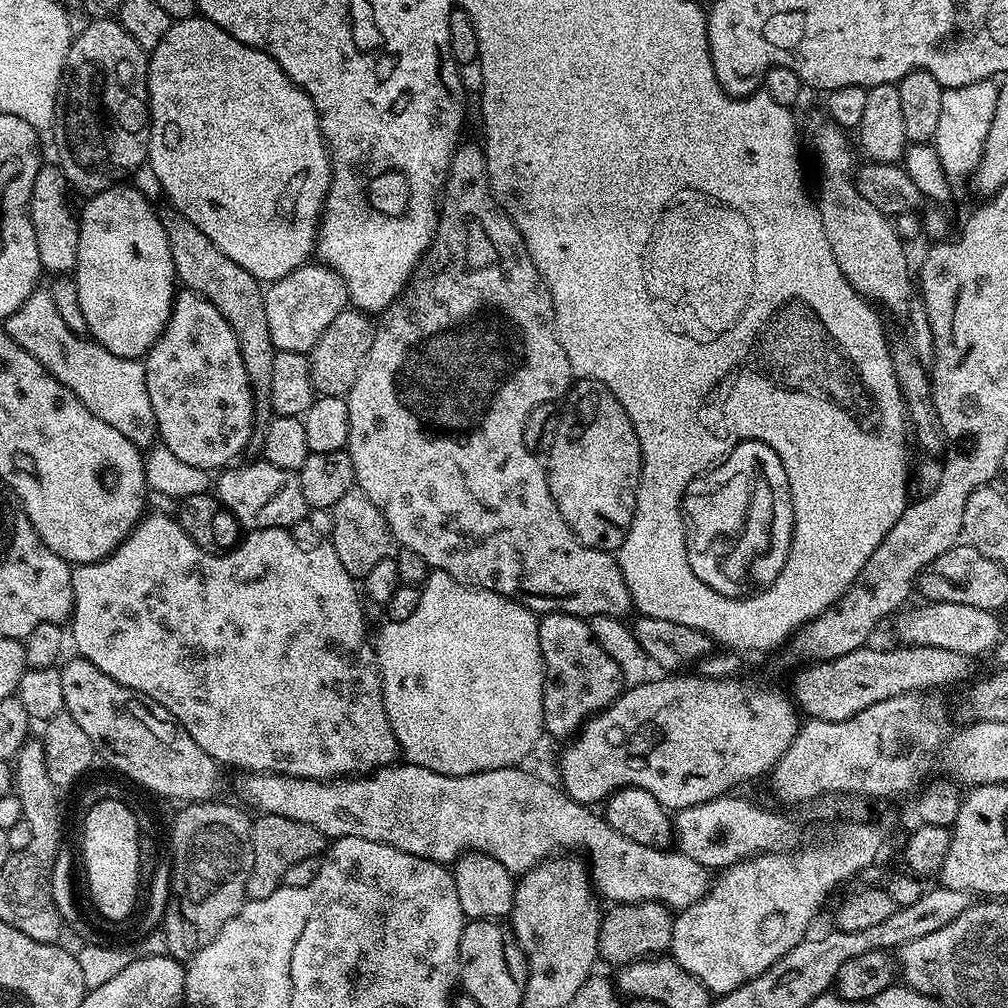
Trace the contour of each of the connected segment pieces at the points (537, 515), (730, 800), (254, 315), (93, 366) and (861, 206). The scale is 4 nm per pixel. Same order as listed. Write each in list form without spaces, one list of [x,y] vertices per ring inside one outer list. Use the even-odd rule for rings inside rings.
[[[461,143],[450,162],[448,176],[444,179],[440,221],[432,245],[417,262],[416,269],[412,271],[412,277],[408,279],[408,284],[399,298],[379,313],[370,354],[366,354],[366,362],[358,374],[358,382],[354,382],[346,397],[350,414],[350,434],[346,451],[354,466],[355,487],[361,488],[366,498],[370,498],[370,502],[374,502],[378,510],[382,510],[382,518],[386,518],[388,529],[392,531],[392,539],[400,548],[414,550],[414,554],[426,558],[429,569],[450,574],[450,578],[468,588],[481,588],[508,596],[519,604],[525,604],[530,611],[537,614],[561,612],[581,618],[596,615],[624,618],[628,611],[633,611],[634,605],[630,590],[626,586],[626,578],[622,578],[620,563],[611,552],[585,546],[574,534],[574,530],[566,526],[566,518],[558,514],[558,506],[550,494],[545,465],[541,457],[528,448],[524,441],[526,422],[532,411],[538,406],[567,396],[573,383],[570,358],[566,358],[566,350],[562,350],[560,339],[556,337],[554,302],[548,283],[542,278],[542,274],[538,274],[538,266],[534,266],[516,223],[492,192],[483,147],[479,143]]]
[[[740,794],[719,796],[710,802],[681,808],[675,813],[674,840],[679,851],[694,858],[694,862],[703,868],[723,870],[761,852],[787,852],[797,843],[795,840],[800,836],[800,828],[794,821],[767,812],[736,795]]]
[[[171,206],[159,209],[160,221],[166,230],[166,242],[170,242],[170,258],[174,262],[176,279],[185,289],[196,292],[214,306],[226,322],[234,330],[238,338],[238,346],[242,354],[242,362],[246,366],[248,385],[252,388],[252,415],[254,428],[251,447],[256,450],[264,447],[264,431],[268,429],[268,421],[272,419],[272,379],[274,378],[274,362],[276,347],[270,338],[270,326],[266,326],[266,306],[264,305],[265,285],[250,270],[242,270],[234,258],[226,258],[218,246],[186,214]]]
[[[33,290],[30,298],[26,298],[17,312],[8,317],[6,327],[10,338],[34,354],[44,369],[58,378],[62,386],[70,389],[78,402],[90,410],[90,414],[114,426],[118,434],[126,434],[126,438],[130,438],[130,442],[134,442],[141,450],[147,449],[157,439],[154,410],[151,408],[143,363],[130,358],[118,358],[118,354],[110,354],[110,350],[95,340],[75,336],[70,326],[62,322],[51,291]]]
[[[821,118],[812,128],[812,148],[816,151],[816,160],[820,163],[820,196],[818,192],[818,203],[820,205],[820,213],[822,214],[822,226],[826,230],[826,242],[830,242],[830,250],[834,250],[834,262],[838,262],[838,270],[842,270],[842,274],[850,282],[850,286],[854,286],[854,290],[858,290],[858,294],[863,296],[865,300],[871,302],[873,305],[889,308],[892,312],[900,312],[900,314],[907,313],[910,307],[910,301],[914,296],[914,272],[908,269],[908,256],[904,253],[906,248],[905,241],[900,239],[896,232],[896,225],[887,216],[883,216],[877,208],[870,203],[870,198],[862,198],[862,194],[858,190],[856,181],[854,179],[854,163],[852,164],[852,152],[848,149],[849,133],[845,129],[839,128],[837,124],[832,123],[827,118]]]

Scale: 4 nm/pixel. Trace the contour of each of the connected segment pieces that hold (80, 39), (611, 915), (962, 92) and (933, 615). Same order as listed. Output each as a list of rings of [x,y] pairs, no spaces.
[[[119,19],[112,20],[96,20],[93,24],[88,24],[84,29],[77,31],[72,38],[72,45],[66,54],[66,62],[62,70],[62,78],[60,79],[60,89],[56,95],[56,117],[50,129],[50,135],[56,139],[56,156],[60,168],[64,172],[69,185],[73,189],[76,188],[81,192],[84,198],[97,196],[102,190],[117,187],[121,182],[127,181],[136,175],[136,171],[148,159],[148,143],[152,137],[152,125],[148,115],[148,56],[146,49],[138,46],[138,42],[134,42],[134,38],[130,38],[130,34],[126,34],[126,30],[120,24]]]
[[[656,900],[637,904],[617,904],[603,913],[598,934],[599,959],[608,964],[623,966],[635,960],[656,958],[672,947],[673,909]]]
[[[979,80],[970,86],[961,88],[945,88],[942,94],[942,114],[938,117],[938,133],[956,132],[956,144],[936,144],[938,158],[942,170],[948,179],[959,182],[960,179],[971,177],[972,171],[978,166],[978,158],[982,158],[982,150],[986,136],[990,134],[990,126],[996,109],[997,85],[992,80]]]
[[[954,602],[921,603],[921,608],[908,606],[895,617],[896,636],[901,645],[934,646],[942,650],[958,650],[958,654],[966,654],[979,658],[983,652],[991,653],[1000,647],[1002,633],[1000,620],[996,612],[982,610],[978,606],[958,606]]]

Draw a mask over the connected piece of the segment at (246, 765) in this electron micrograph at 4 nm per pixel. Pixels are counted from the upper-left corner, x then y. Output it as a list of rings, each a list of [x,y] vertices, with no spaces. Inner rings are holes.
[[[145,515],[140,523],[136,525],[136,529],[105,560],[75,565],[74,607],[70,617],[70,625],[72,624],[72,632],[70,628],[71,643],[73,640],[76,643],[75,651],[83,656],[84,659],[94,662],[94,666],[98,666],[98,670],[102,670],[102,674],[110,674],[110,678],[114,678],[114,682],[122,682],[122,686],[139,692],[142,696],[149,696],[154,702],[166,706],[166,710],[170,710],[170,714],[174,714],[174,718],[186,730],[186,734],[190,734],[190,738],[194,738],[194,742],[198,742],[198,746],[202,746],[202,750],[206,750],[206,754],[210,754],[210,758],[214,758],[216,763],[221,766],[229,764],[230,767],[240,768],[239,770],[244,772],[273,772],[283,776],[297,776],[303,780],[335,780],[337,778],[363,776],[367,773],[375,772],[377,768],[387,768],[395,765],[401,755],[400,743],[397,742],[396,736],[392,732],[392,727],[386,714],[384,685],[380,679],[380,666],[376,662],[376,650],[371,643],[367,644],[368,628],[364,625],[364,608],[360,605],[360,600],[362,601],[361,589],[358,587],[354,577],[346,574],[346,569],[342,567],[342,561],[338,559],[338,554],[334,554],[331,543],[324,542],[324,544],[314,545],[313,548],[303,548],[292,535],[293,533],[287,528],[267,528],[257,532],[248,532],[245,535],[245,540],[233,552],[220,556],[221,554],[208,552],[205,548],[198,547],[186,534],[186,530],[181,526],[179,519],[172,517],[171,520],[168,516]]]

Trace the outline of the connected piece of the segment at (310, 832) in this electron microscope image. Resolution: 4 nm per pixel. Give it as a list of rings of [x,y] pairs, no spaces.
[[[260,814],[252,822],[252,845],[254,846],[254,866],[250,866],[250,878],[246,882],[248,900],[270,898],[279,890],[286,878],[286,870],[305,858],[320,856],[326,848],[326,838],[314,826],[298,822],[294,818]]]

